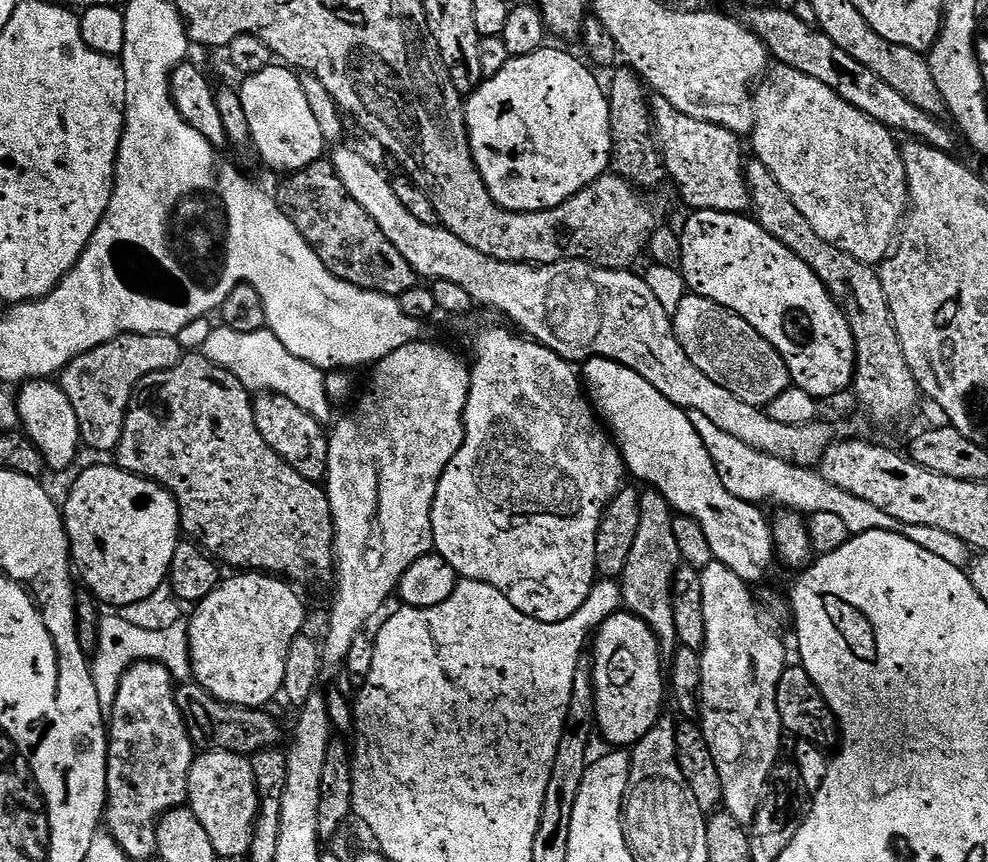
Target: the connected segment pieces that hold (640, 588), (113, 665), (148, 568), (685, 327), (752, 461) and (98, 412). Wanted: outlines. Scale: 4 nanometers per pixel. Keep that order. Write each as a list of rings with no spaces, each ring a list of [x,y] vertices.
[[[655,490],[640,492],[640,521],[638,534],[634,534],[634,546],[630,546],[630,558],[618,577],[623,607],[642,618],[652,628],[652,633],[661,642],[675,637],[674,614],[672,610],[672,582],[676,579],[676,569],[681,567],[678,542],[674,542],[672,507]]]
[[[119,614],[101,618],[100,625],[96,628],[96,653],[91,653],[90,663],[94,690],[97,691],[98,702],[104,713],[111,713],[116,691],[126,670],[139,660],[159,660],[162,666],[166,666],[166,670],[172,672],[173,681],[187,681],[192,674],[187,623],[179,622],[166,630],[142,630],[141,627],[126,622]]]
[[[96,464],[73,482],[68,497],[62,500],[62,515],[70,559],[79,579],[80,576],[84,579],[85,586],[102,603],[113,604],[113,609],[119,610],[150,597],[166,583],[174,550],[182,539],[182,529],[176,499],[162,485],[109,464]]]
[[[686,294],[682,302],[678,302],[676,312],[671,313],[671,318],[672,329],[682,350],[686,350],[686,358],[690,358],[710,382],[726,386],[734,398],[742,398],[742,402],[763,409],[792,384],[783,358],[762,334],[758,334],[758,330],[754,330],[754,326],[746,322],[746,318],[726,310],[726,306],[718,306],[710,302],[710,298]]]
[[[689,411],[688,417],[690,422],[694,422],[694,430],[702,438],[702,442],[706,442],[706,450],[710,450],[710,458],[714,458],[718,478],[722,478],[722,486],[726,486],[726,490],[730,490],[730,494],[734,494],[734,498],[742,498],[757,506],[765,505],[765,501],[769,500],[772,504],[780,504],[776,506],[783,506],[789,511],[801,514],[814,512],[834,514],[838,518],[842,518],[849,534],[859,534],[870,530],[886,530],[894,534],[902,534],[906,538],[910,538],[910,542],[922,546],[922,550],[930,550],[930,554],[935,554],[937,558],[943,558],[944,561],[950,562],[950,566],[965,567],[966,556],[964,560],[964,552],[966,553],[966,546],[962,542],[962,538],[954,538],[954,534],[946,534],[946,530],[937,530],[935,526],[910,526],[898,522],[898,518],[890,518],[890,514],[882,514],[882,510],[878,510],[878,506],[870,506],[870,502],[865,502],[863,498],[854,498],[854,494],[846,494],[846,490],[838,490],[838,486],[834,486],[834,482],[826,482],[826,478],[815,467],[788,464],[785,460],[779,460],[766,455],[765,452],[754,450],[750,446],[746,446],[746,442],[738,442],[738,438],[726,434],[726,430],[718,430],[718,426],[714,426],[714,422],[710,422],[710,418],[706,418],[697,412]]]
[[[127,332],[71,360],[59,373],[58,383],[66,398],[70,398],[70,406],[74,406],[83,447],[93,448],[96,452],[115,453],[122,438],[128,403],[138,382],[150,374],[178,366],[185,355],[177,337]]]

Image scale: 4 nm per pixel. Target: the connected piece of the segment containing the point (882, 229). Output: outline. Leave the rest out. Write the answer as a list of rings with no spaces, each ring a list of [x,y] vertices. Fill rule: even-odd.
[[[784,64],[769,67],[763,79],[755,85],[752,105],[754,106],[754,126],[750,133],[750,141],[752,140],[752,148],[756,151],[755,159],[760,160],[762,166],[766,166],[766,170],[770,170],[770,174],[774,174],[774,182],[778,182],[778,186],[782,186],[782,190],[786,190],[786,198],[790,198],[790,202],[794,202],[794,206],[798,206],[802,218],[806,218],[806,222],[810,222],[814,234],[818,234],[818,238],[826,238],[826,242],[830,242],[830,246],[838,246],[838,250],[846,250],[846,254],[850,254],[850,258],[858,258],[858,262],[863,264],[879,266],[889,259],[894,248],[894,241],[905,223],[906,213],[910,208],[908,179],[900,157],[901,145],[896,144],[895,138],[892,137],[895,135],[874,118],[862,114],[862,110],[850,106],[850,102],[838,98],[838,94],[834,94],[834,90],[830,90],[830,86],[818,82],[818,78],[810,78],[810,74],[802,74],[802,70],[794,70]]]

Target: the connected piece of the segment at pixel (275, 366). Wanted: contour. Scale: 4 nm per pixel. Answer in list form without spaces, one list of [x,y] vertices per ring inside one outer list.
[[[216,326],[210,338],[206,338],[202,355],[222,366],[222,370],[234,374],[234,378],[238,378],[238,382],[242,382],[249,393],[276,392],[282,398],[290,398],[294,406],[302,406],[302,410],[309,412],[316,420],[328,422],[333,419],[334,408],[327,396],[325,373],[310,366],[310,362],[302,362],[302,358],[290,354],[290,350],[286,350],[286,346],[282,346],[272,332],[265,330],[242,334],[242,330]]]

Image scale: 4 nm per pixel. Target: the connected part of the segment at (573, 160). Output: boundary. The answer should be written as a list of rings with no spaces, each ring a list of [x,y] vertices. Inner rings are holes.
[[[545,46],[534,54],[514,56],[498,70],[498,74],[487,77],[475,92],[467,97],[464,105],[464,121],[468,127],[468,141],[472,147],[472,157],[482,174],[482,182],[486,182],[486,190],[490,190],[490,198],[498,202],[511,212],[541,212],[557,208],[562,202],[566,202],[574,194],[578,194],[590,182],[594,182],[599,176],[609,171],[612,162],[612,143],[610,142],[610,106],[605,85],[596,81],[597,73],[579,55],[571,56],[560,48]]]

